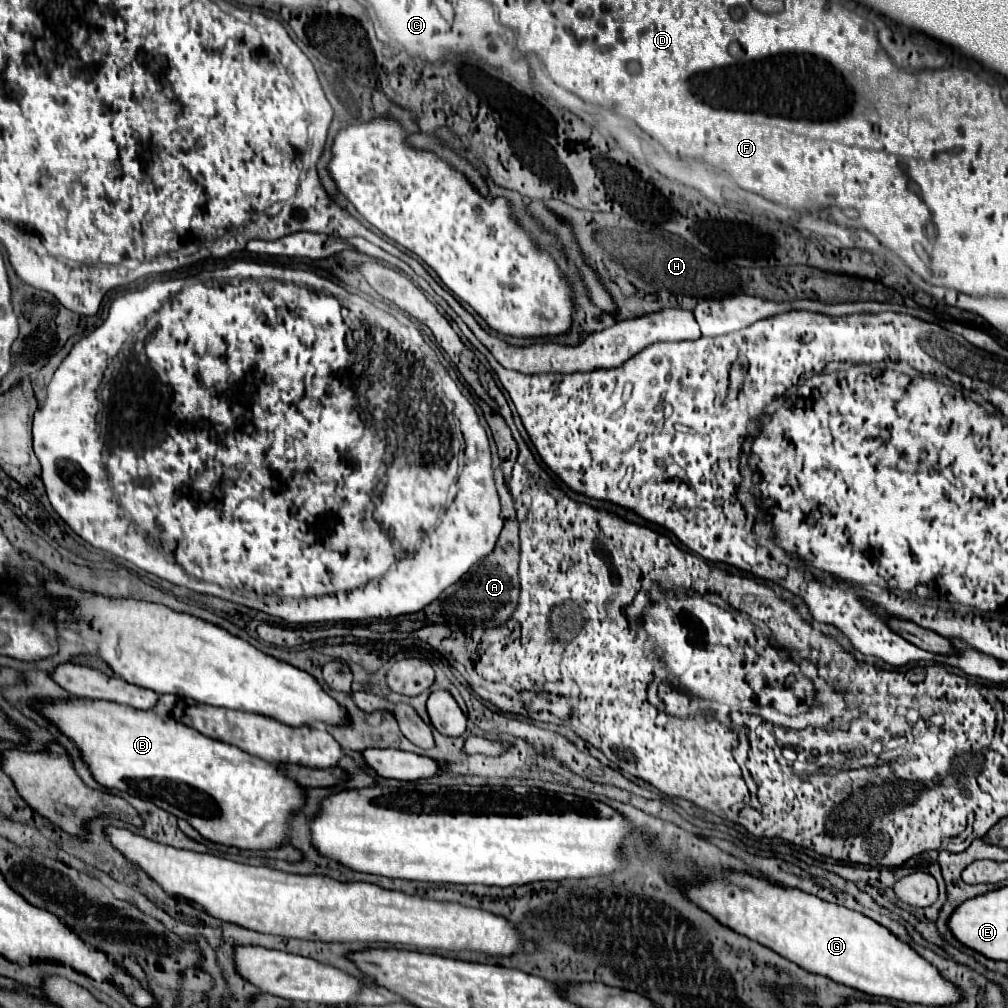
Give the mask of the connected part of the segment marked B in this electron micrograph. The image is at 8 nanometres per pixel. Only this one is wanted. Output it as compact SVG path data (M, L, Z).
M162 695L156 709L140 711L126 705L116 705L112 701L48 699L34 703L34 709L78 747L90 775L102 787L148 799L160 809L186 819L202 837L214 843L234 845L238 849L272 849L284 845L288 839L290 811L304 805L304 789L292 779L286 779L276 765L252 757L234 745L212 741L210 737L196 733L196 729L188 729L184 723L178 723L170 715L170 709L166 709L172 707L174 701L174 695Z

